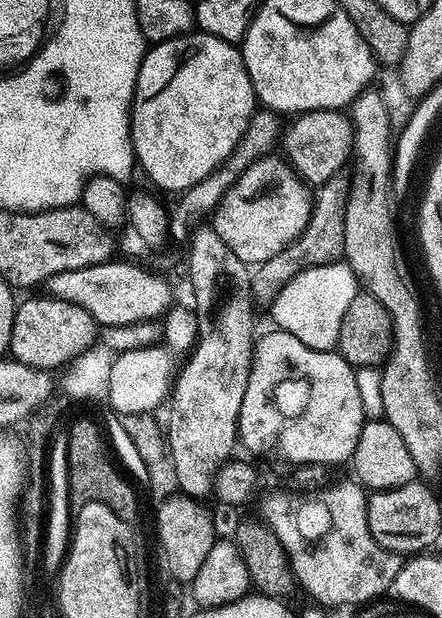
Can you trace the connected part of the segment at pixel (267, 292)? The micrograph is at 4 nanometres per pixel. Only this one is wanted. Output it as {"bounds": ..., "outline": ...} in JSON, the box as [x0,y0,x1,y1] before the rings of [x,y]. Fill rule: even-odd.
{"bounds":[252,177,348,305],"outline":[[[337,177],[315,188],[312,200],[312,216],[306,229],[282,253],[274,253],[270,261],[259,264],[252,271],[252,293],[257,304],[271,305],[284,287],[284,283],[293,279],[311,267],[335,263],[344,254],[344,234],[346,233],[346,201],[348,179]]]}

